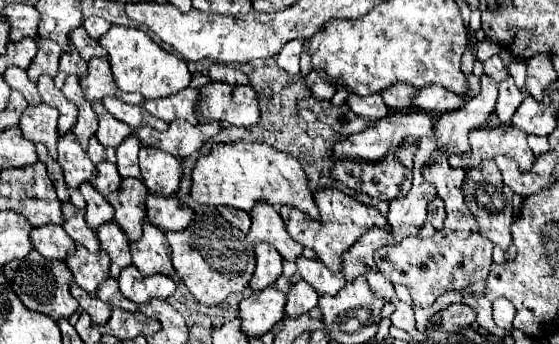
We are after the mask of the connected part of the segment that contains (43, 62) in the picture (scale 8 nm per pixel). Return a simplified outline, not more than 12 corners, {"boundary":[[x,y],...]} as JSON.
{"boundary":[[39,40],[31,68],[31,82],[41,74],[57,76],[59,44]]}

